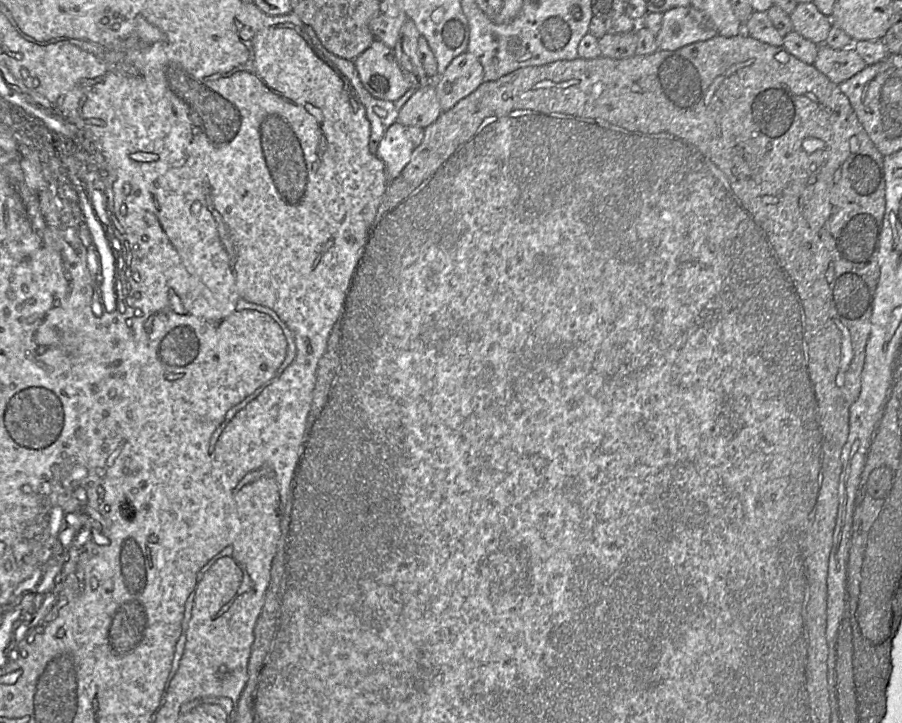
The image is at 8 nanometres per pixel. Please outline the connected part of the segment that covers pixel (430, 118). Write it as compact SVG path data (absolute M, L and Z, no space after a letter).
M434 82L419 87L399 109L397 122L405 127L416 126L422 129L433 123L441 114Z

